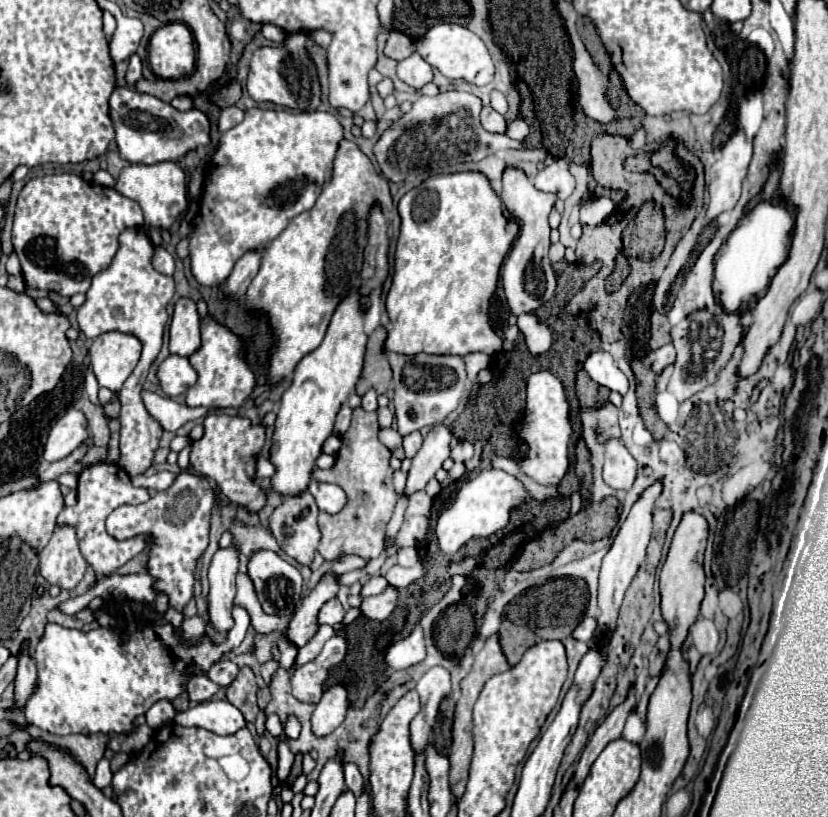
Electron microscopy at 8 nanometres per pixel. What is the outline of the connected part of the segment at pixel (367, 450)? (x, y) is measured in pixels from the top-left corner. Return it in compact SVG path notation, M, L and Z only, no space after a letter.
M356 407L352 413L352 425L342 435L342 447L336 455L336 465L328 471L314 469L314 479L324 483L340 485L348 497L344 509L336 515L320 513L318 527L320 527L320 545L318 553L326 561L334 561L340 555L358 555L362 559L374 559L380 555L384 547L386 525L392 517L396 505L396 493L392 487L392 473L390 467L390 451L378 441L378 419L376 411L368 413L362 407Z

